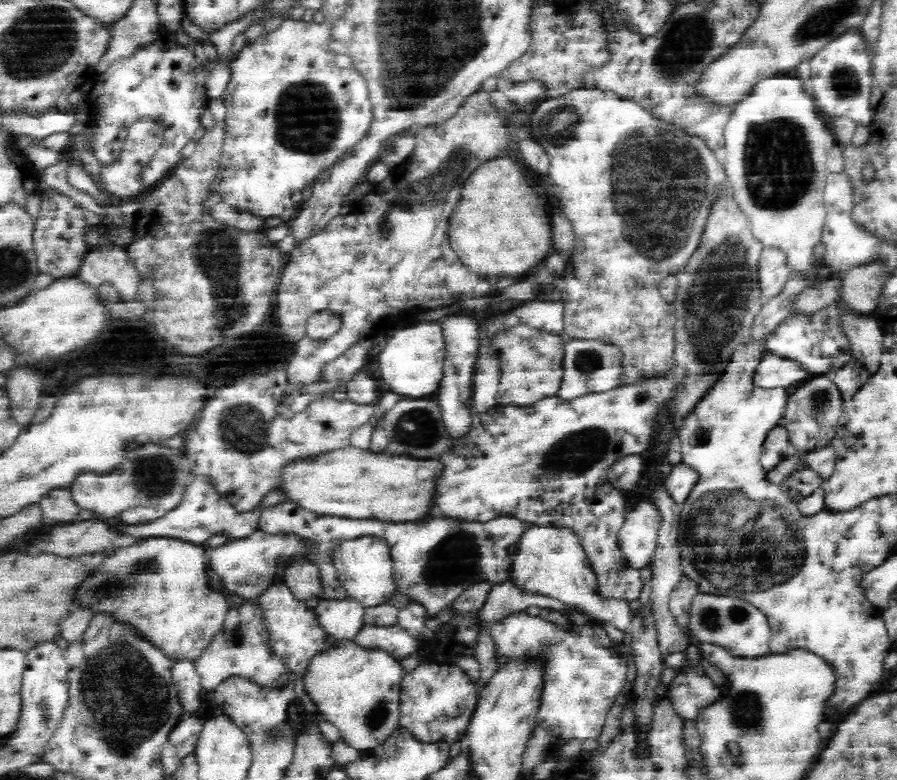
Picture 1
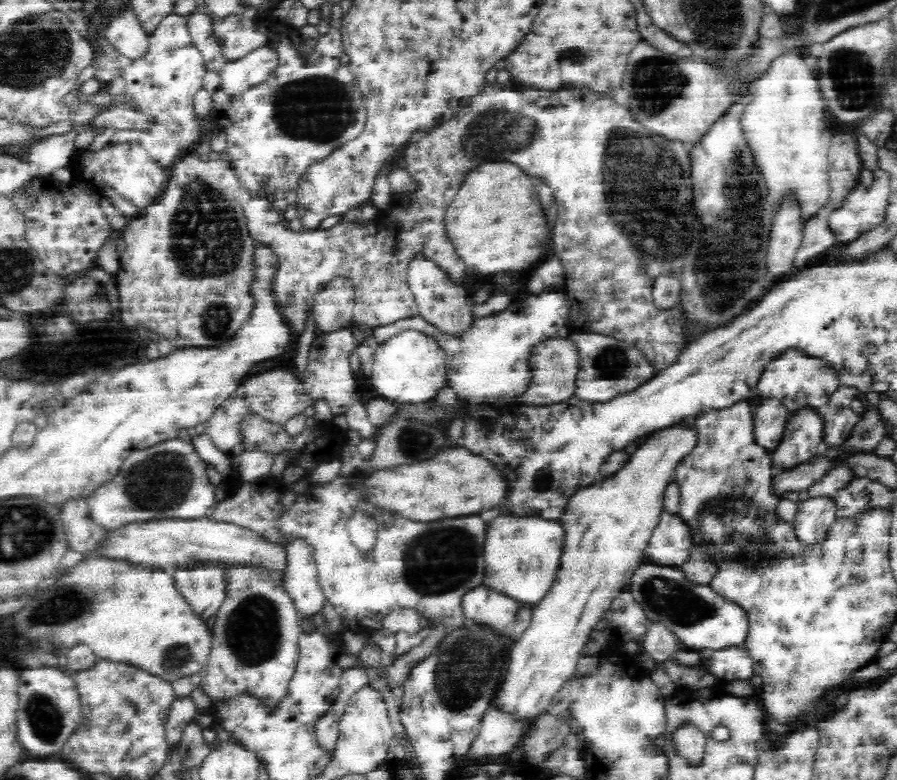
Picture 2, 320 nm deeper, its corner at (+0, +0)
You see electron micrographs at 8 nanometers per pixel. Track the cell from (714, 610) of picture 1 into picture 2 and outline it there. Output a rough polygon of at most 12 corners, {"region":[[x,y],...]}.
{"region":[[643,563],[628,589],[690,648],[747,649],[743,606],[680,568]]}

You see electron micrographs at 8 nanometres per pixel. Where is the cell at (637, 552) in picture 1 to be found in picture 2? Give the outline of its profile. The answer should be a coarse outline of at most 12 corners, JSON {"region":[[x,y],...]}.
{"region":[[665,509],[644,562],[681,568],[693,544],[687,524]]}

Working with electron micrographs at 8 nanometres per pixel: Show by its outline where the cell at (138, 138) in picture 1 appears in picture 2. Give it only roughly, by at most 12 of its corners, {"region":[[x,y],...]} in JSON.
{"region":[[138,141],[76,153],[77,179],[140,210],[168,182]]}

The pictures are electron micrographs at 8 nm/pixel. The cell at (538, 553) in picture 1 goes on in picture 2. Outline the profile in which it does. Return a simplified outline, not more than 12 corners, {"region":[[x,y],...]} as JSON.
{"region":[[492,520],[484,585],[533,607],[556,580],[558,522]]}

